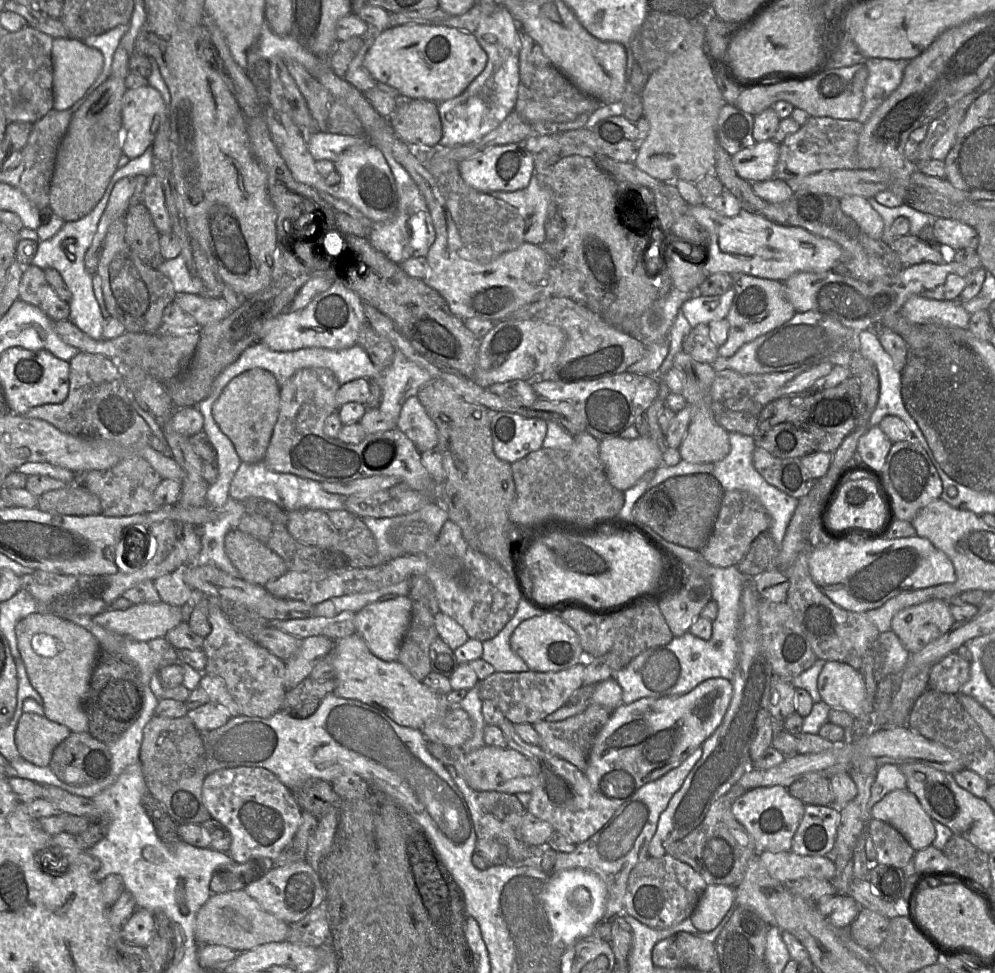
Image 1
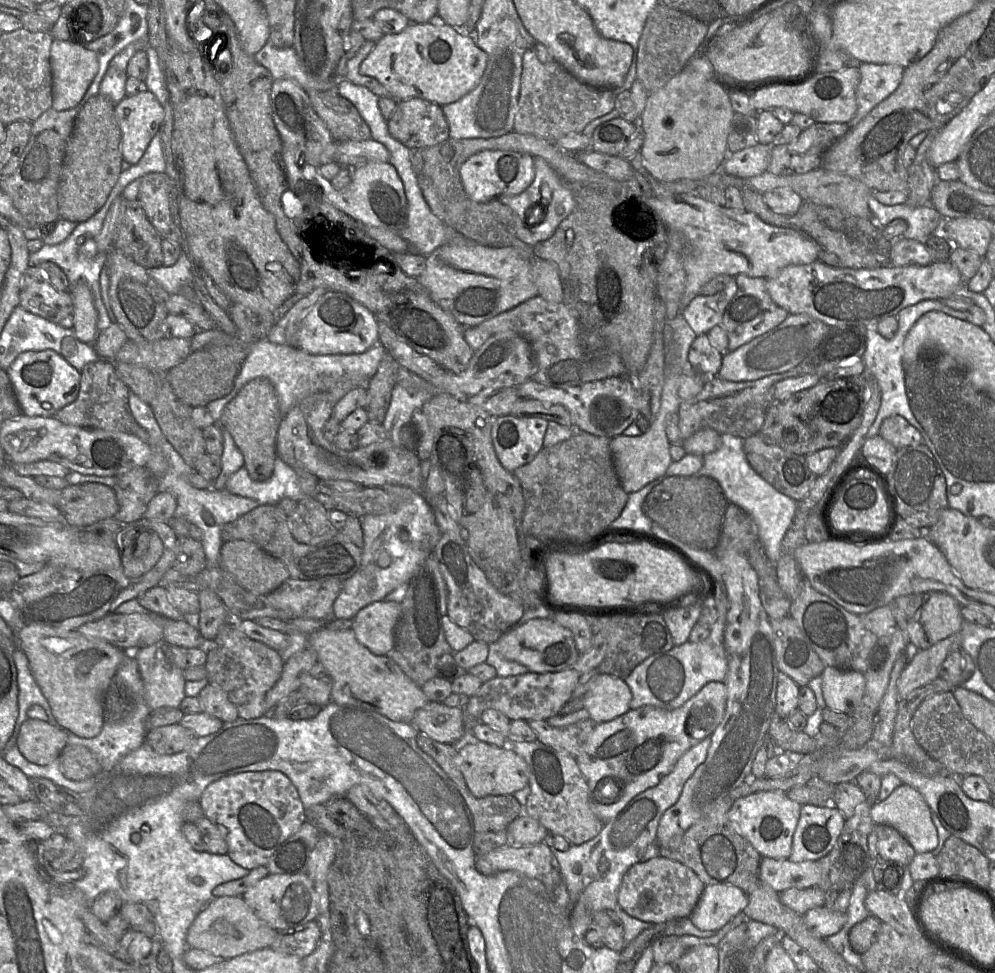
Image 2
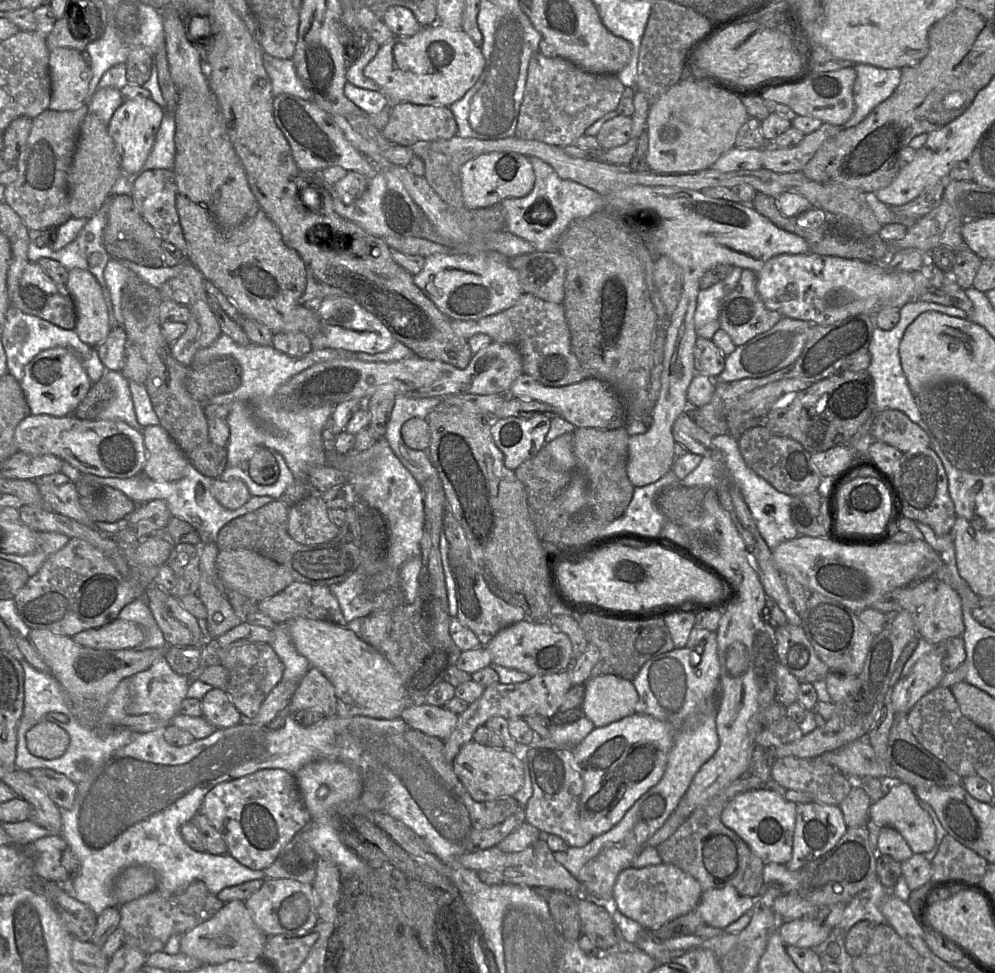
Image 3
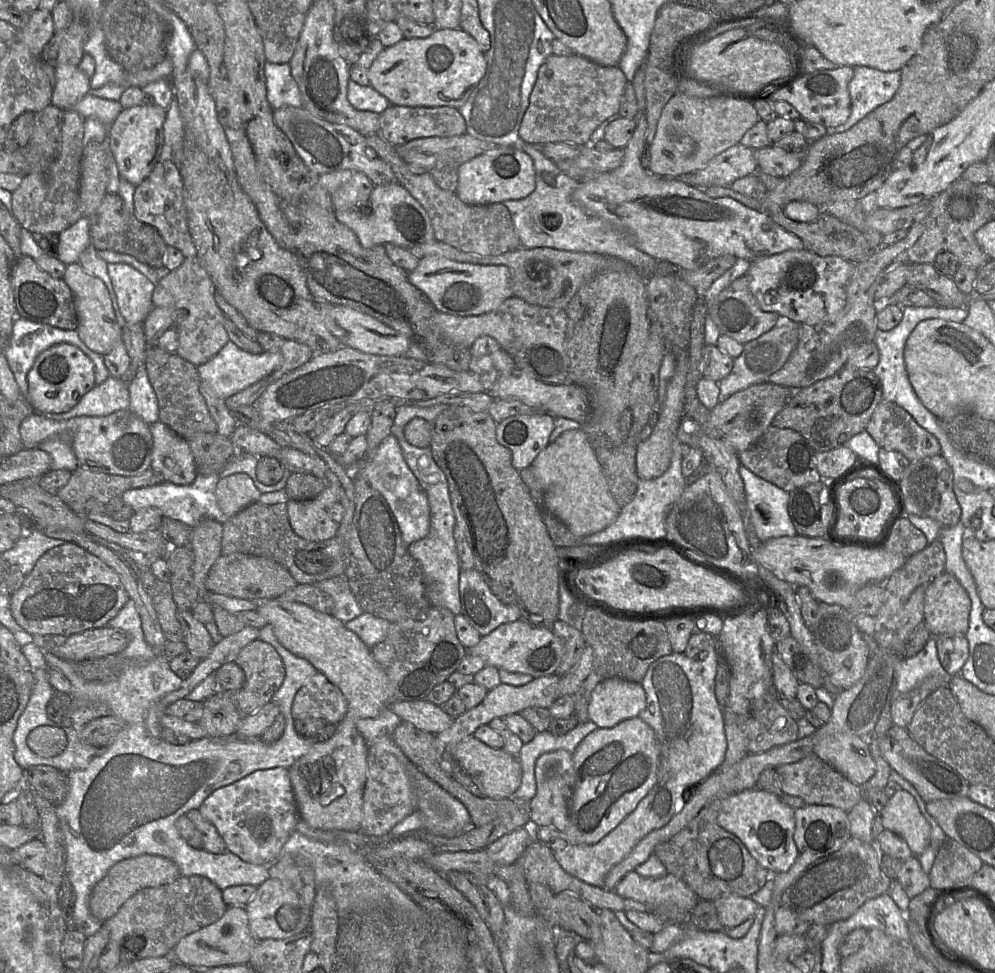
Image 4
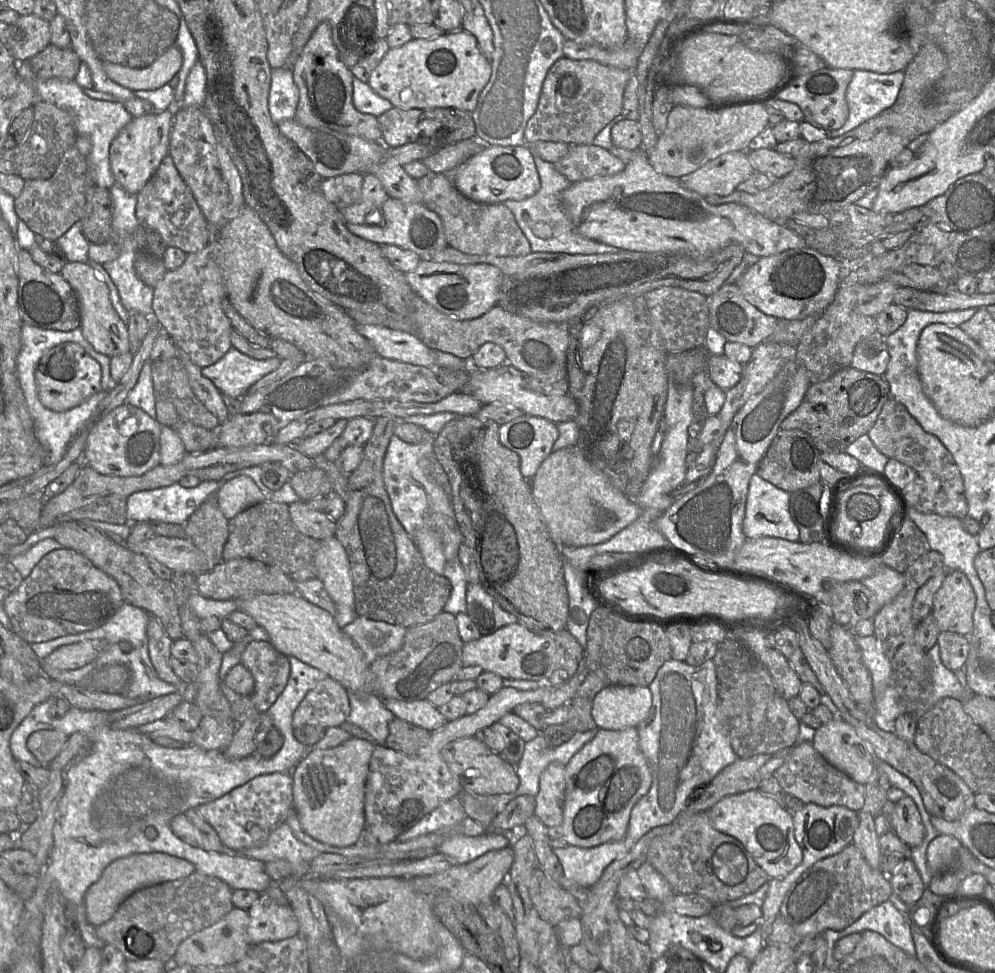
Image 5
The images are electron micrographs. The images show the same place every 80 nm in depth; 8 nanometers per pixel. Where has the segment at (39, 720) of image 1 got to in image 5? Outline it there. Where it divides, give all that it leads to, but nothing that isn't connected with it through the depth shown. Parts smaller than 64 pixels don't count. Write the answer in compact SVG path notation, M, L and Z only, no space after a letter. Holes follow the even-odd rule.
M38 730L28 737L27 748L39 762L48 766L63 750L68 739L67 735L58 730Z

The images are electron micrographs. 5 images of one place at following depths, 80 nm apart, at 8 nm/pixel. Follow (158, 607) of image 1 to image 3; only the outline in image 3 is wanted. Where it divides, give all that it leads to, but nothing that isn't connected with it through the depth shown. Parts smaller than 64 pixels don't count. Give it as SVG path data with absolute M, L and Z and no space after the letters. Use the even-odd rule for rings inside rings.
M115 619L101 626L83 630L72 639L79 645L99 650L134 649L145 639L145 630L130 621Z

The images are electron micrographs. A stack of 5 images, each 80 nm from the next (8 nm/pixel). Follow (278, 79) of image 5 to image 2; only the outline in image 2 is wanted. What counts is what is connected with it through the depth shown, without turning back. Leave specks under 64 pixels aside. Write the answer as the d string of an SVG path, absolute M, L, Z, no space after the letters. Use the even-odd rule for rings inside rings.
M267 42L253 55L254 59L265 66L273 79L291 79L305 91L328 90L338 86L339 77L320 79L309 73L301 63L294 47L277 48Z

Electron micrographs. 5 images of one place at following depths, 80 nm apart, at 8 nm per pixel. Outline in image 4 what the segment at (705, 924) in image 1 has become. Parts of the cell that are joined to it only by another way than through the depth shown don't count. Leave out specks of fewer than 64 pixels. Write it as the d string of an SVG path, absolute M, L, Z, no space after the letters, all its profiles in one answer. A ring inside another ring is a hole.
M733 894L723 895L713 901L719 920L725 928L740 925L750 917L754 917L759 905L751 897Z

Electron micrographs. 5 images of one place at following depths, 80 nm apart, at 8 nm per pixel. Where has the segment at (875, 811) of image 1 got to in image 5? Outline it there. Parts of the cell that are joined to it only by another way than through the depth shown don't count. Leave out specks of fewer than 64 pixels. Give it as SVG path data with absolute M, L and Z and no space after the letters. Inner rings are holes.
M908 795L895 803L891 830L907 845L919 846L925 837L925 827L915 801Z

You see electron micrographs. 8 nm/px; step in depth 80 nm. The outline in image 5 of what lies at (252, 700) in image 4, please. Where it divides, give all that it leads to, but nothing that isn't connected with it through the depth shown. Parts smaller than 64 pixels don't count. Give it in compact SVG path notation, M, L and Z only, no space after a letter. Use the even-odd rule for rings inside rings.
M251 640L241 654L244 665L254 678L251 701L261 713L267 712L283 692L290 675L290 662L269 641Z

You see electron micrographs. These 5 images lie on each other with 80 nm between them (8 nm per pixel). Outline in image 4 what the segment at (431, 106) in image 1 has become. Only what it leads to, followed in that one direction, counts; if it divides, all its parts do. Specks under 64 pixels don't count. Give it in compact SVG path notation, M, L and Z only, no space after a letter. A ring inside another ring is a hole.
M392 104L380 115L380 135L394 146L401 146L411 140L426 137L452 137L466 134L466 121L457 108L410 107Z

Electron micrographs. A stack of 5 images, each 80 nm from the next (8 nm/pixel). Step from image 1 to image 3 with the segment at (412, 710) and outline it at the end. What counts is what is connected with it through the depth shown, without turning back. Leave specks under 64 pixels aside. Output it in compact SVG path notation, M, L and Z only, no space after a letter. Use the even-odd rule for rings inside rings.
M298 617L290 621L290 634L297 652L308 659L332 683L340 717L368 716L395 719L409 705L409 698L397 670L376 648L347 626Z

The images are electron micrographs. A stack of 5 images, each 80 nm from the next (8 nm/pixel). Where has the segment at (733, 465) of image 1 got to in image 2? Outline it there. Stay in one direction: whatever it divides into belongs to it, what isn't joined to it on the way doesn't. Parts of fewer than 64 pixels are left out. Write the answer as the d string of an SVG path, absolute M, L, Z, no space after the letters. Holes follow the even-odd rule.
M721 434L719 449L704 455L702 468L693 475L714 478L721 486L728 502L738 505L751 515L757 526L759 541L768 558L776 563L782 552L784 536L796 514L798 502L779 492L751 467L743 444L744 439L741 437Z

